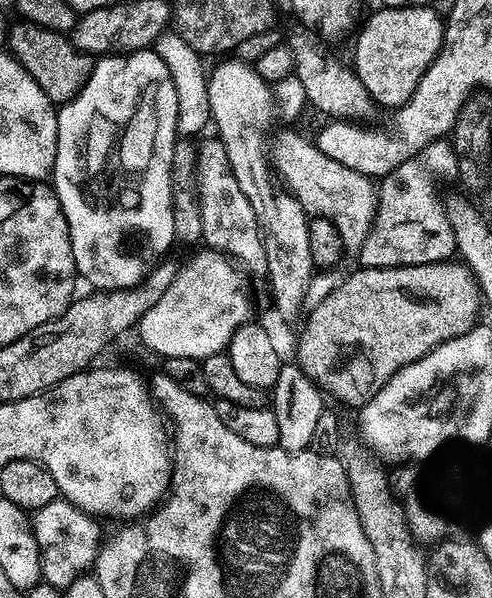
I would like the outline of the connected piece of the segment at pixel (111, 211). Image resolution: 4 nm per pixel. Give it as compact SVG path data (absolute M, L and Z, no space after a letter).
M155 48L140 49L127 55L104 55L93 64L90 79L82 87L82 91L72 101L59 106L56 114L56 158L50 174L50 184L56 190L56 198L66 215L66 223L70 231L70 243L74 251L74 263L77 274L89 281L93 290L110 290L132 288L140 284L153 268L159 265L171 245L176 241L176 224L174 223L174 186L172 184L172 159L176 150L178 134L178 91L174 91L174 83L170 79L170 71L166 71L166 63L156 54Z

